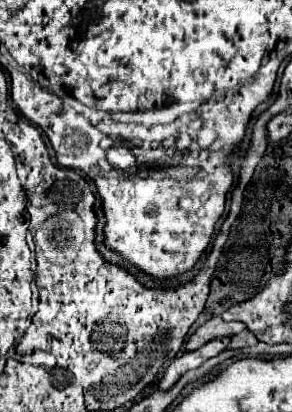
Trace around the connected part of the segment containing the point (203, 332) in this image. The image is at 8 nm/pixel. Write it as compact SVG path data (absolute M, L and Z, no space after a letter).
M213 317L207 323L203 323L191 337L189 343L185 345L187 351L197 351L211 339L223 339L223 337L233 337L245 329L243 323L225 323L221 317Z

